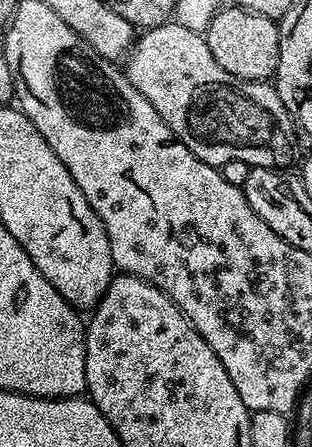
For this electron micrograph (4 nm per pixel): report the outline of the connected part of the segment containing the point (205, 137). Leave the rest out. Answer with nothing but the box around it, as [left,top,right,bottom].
[126,22,294,169]

